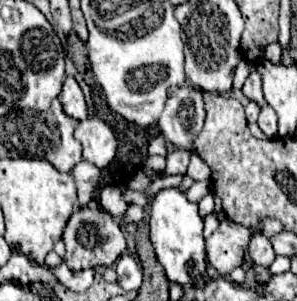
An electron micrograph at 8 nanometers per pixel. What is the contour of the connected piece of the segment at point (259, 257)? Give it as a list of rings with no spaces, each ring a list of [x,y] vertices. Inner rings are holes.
[[[254,234],[252,240],[250,240],[250,260],[258,266],[270,266],[276,258],[274,250],[272,250],[272,244],[268,238],[264,238],[262,234]]]

